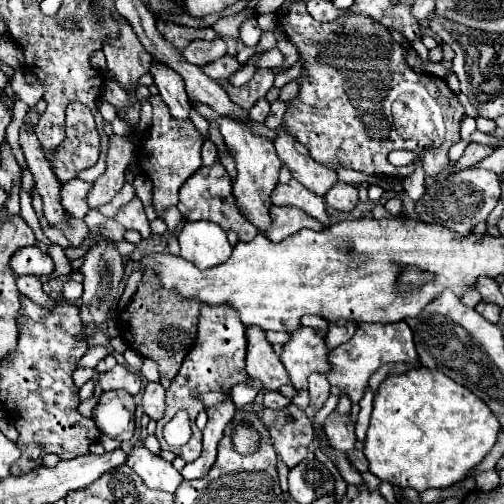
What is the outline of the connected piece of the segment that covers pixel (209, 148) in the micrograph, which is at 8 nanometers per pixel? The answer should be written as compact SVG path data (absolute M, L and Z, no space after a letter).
M206 141L202 145L202 161L204 165L212 165L218 161L218 153L216 153L216 145L212 141Z

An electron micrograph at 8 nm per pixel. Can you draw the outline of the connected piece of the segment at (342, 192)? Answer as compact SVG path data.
M338 181L336 185L332 185L332 189L326 193L324 199L326 199L328 207L346 213L346 211L352 211L354 205L358 203L358 189L354 185Z

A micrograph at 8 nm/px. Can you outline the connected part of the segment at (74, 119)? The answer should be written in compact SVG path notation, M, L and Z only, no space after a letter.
M70 103L66 109L66 141L52 155L46 155L60 183L76 177L76 171L88 169L98 161L100 135L94 117L84 103Z

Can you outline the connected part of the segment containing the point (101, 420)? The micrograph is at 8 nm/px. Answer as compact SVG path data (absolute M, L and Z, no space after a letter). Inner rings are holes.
M104 391L92 419L96 427L120 441L128 441L134 435L134 399L124 391Z

